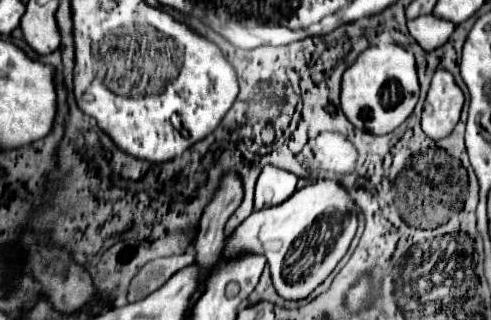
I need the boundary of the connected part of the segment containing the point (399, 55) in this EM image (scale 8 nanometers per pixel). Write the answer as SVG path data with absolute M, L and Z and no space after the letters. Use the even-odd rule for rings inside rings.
M376 45L366 49L356 63L346 69L342 77L340 101L344 115L356 129L386 135L406 121L418 101L418 93L420 85L414 55L406 53L398 45Z

